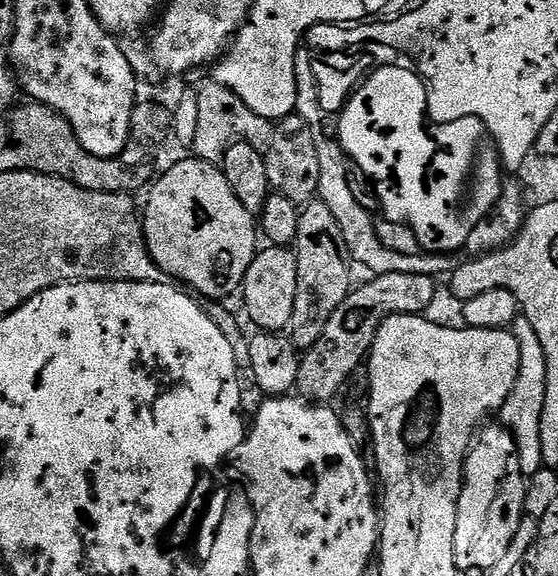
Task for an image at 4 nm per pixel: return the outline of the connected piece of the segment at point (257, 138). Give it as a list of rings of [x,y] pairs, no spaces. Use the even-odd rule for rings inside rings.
[[[209,81],[200,91],[197,90],[198,124],[196,137],[193,141],[193,154],[197,158],[205,160],[214,166],[223,163],[227,149],[232,142],[239,140],[252,145],[254,149],[265,152],[271,147],[274,139],[275,124],[259,114],[253,113],[252,109],[245,105],[240,97],[236,97],[233,90],[223,86],[217,81]]]

